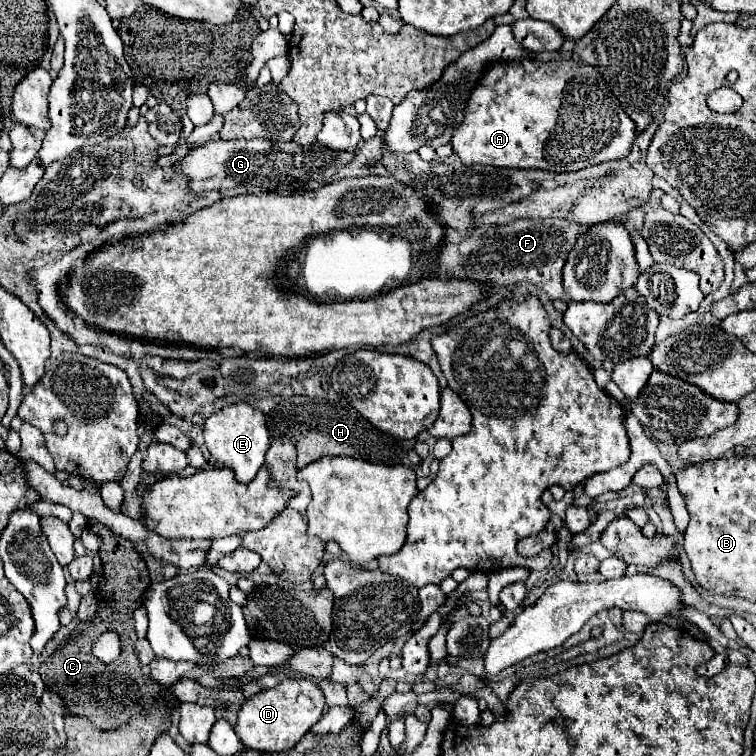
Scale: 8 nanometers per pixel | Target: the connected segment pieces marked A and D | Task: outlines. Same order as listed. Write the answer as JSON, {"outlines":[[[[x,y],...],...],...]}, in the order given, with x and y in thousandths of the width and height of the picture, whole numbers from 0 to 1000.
{"outlines":[[[[702,81],[652,83],[626,115],[615,139],[615,157],[599,176],[599,200],[615,218],[655,218],[684,224],[726,224],[726,226],[763,226],[808,210],[821,210],[832,202],[843,181],[840,163],[821,144],[816,128],[808,123],[792,94],[771,81]]],[[[377,898],[366,909],[351,911],[319,933],[311,970],[327,991],[348,996],[380,993],[390,988],[390,983],[411,964],[411,959],[427,948],[427,933],[430,922],[417,903],[401,898]]]]}

